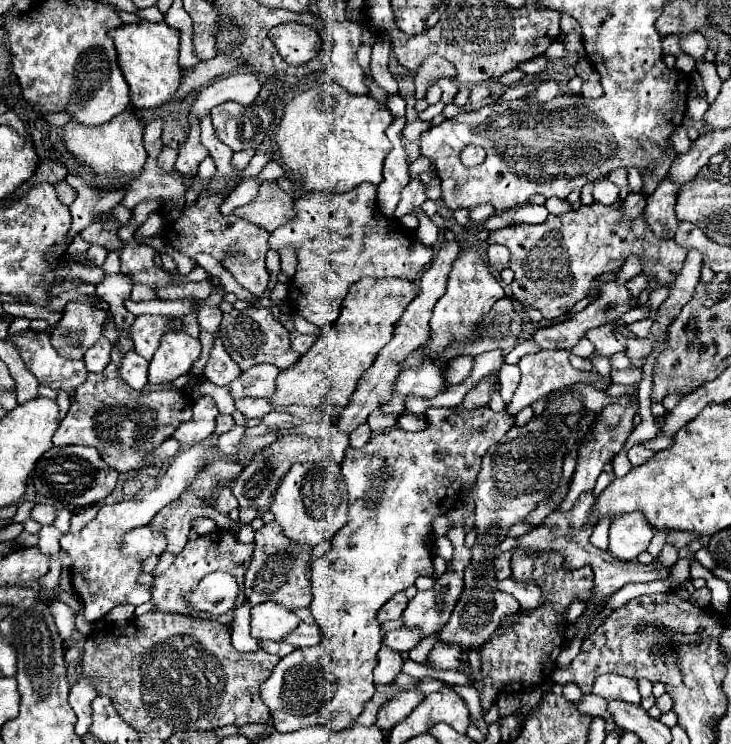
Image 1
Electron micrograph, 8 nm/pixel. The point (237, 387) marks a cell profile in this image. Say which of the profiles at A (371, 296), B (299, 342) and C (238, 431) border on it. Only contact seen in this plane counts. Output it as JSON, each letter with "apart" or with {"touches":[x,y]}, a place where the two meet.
{"A":{"touches":[274,385]},"B":"apart","C":"apart"}

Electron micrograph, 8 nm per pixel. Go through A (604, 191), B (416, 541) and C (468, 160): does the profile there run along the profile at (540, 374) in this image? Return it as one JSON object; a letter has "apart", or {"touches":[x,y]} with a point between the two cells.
{"A":"apart","B":{"touches":[509,413]},"C":"apart"}

